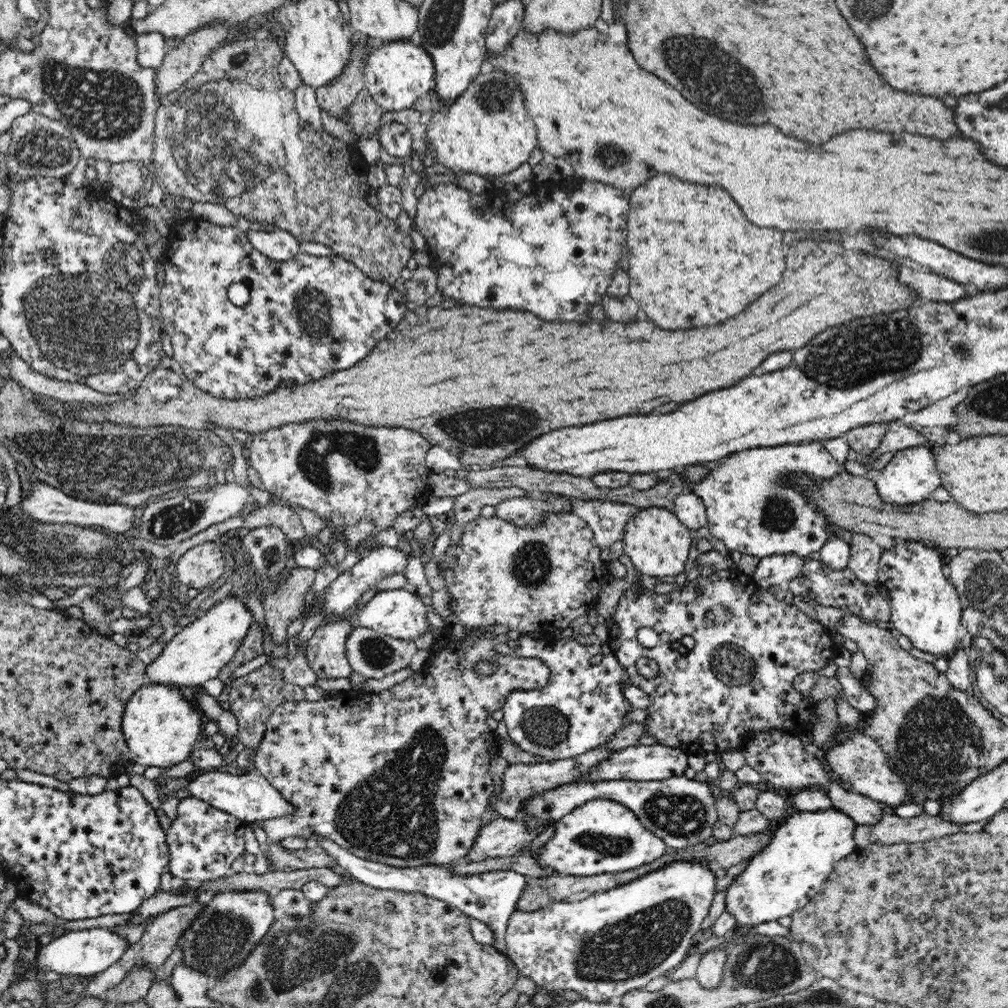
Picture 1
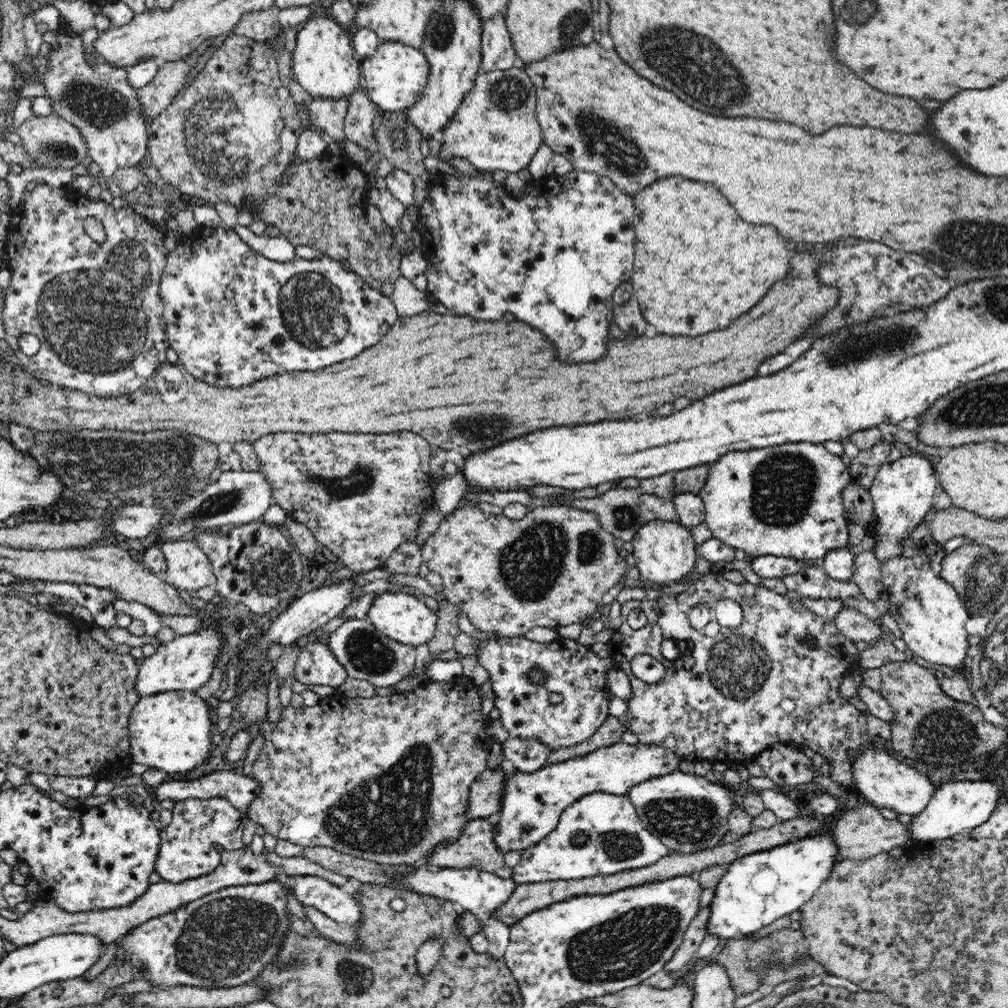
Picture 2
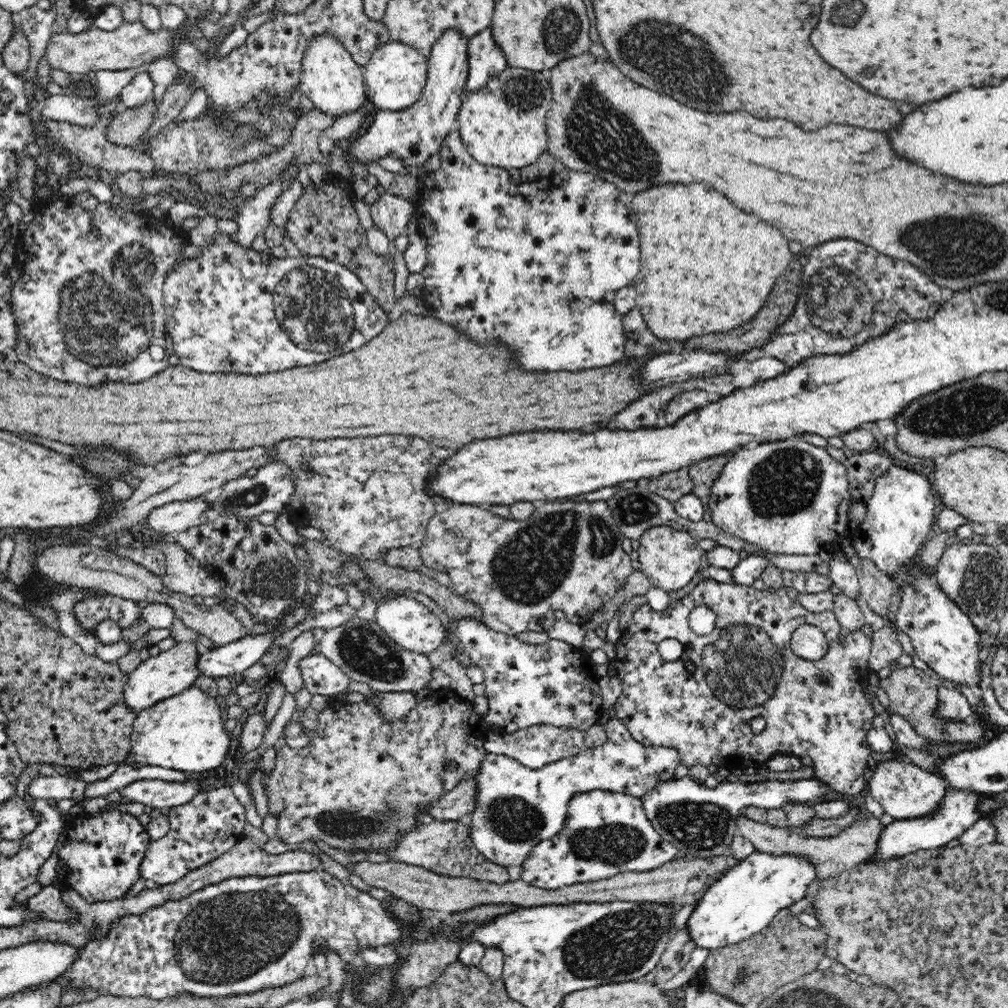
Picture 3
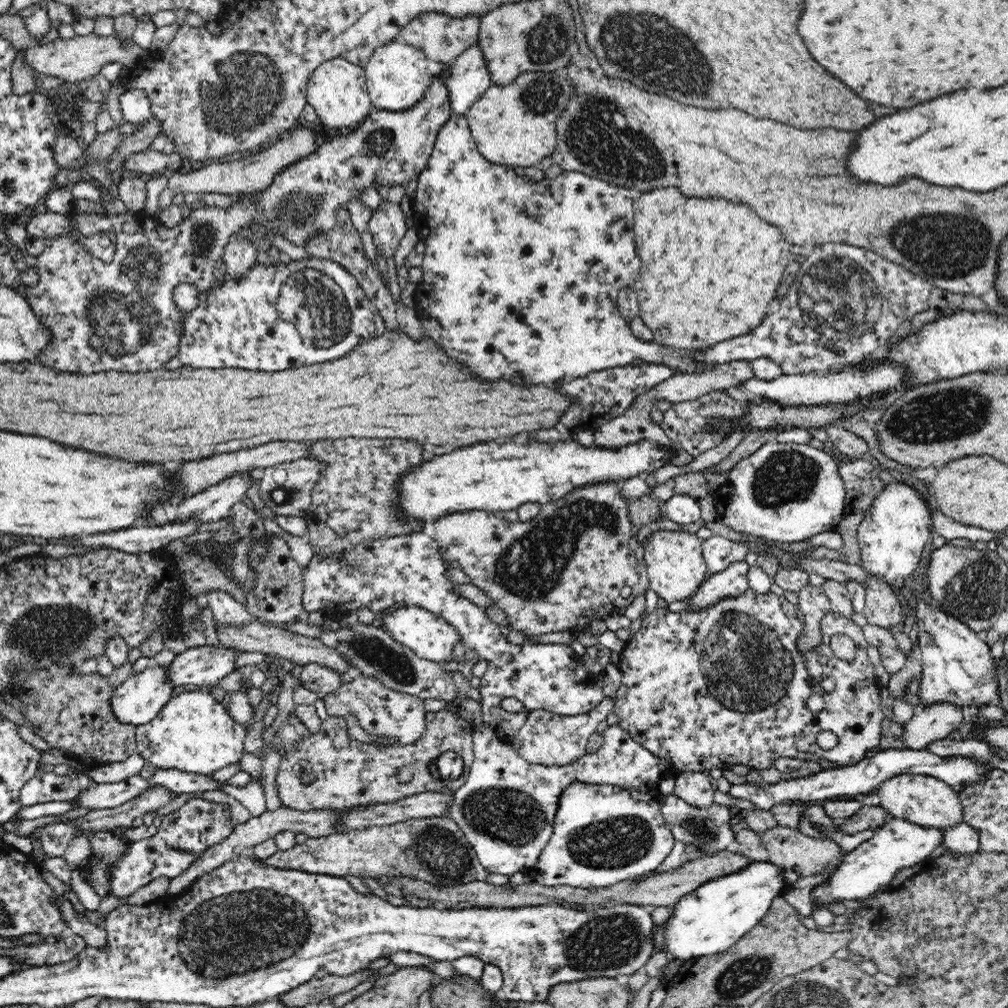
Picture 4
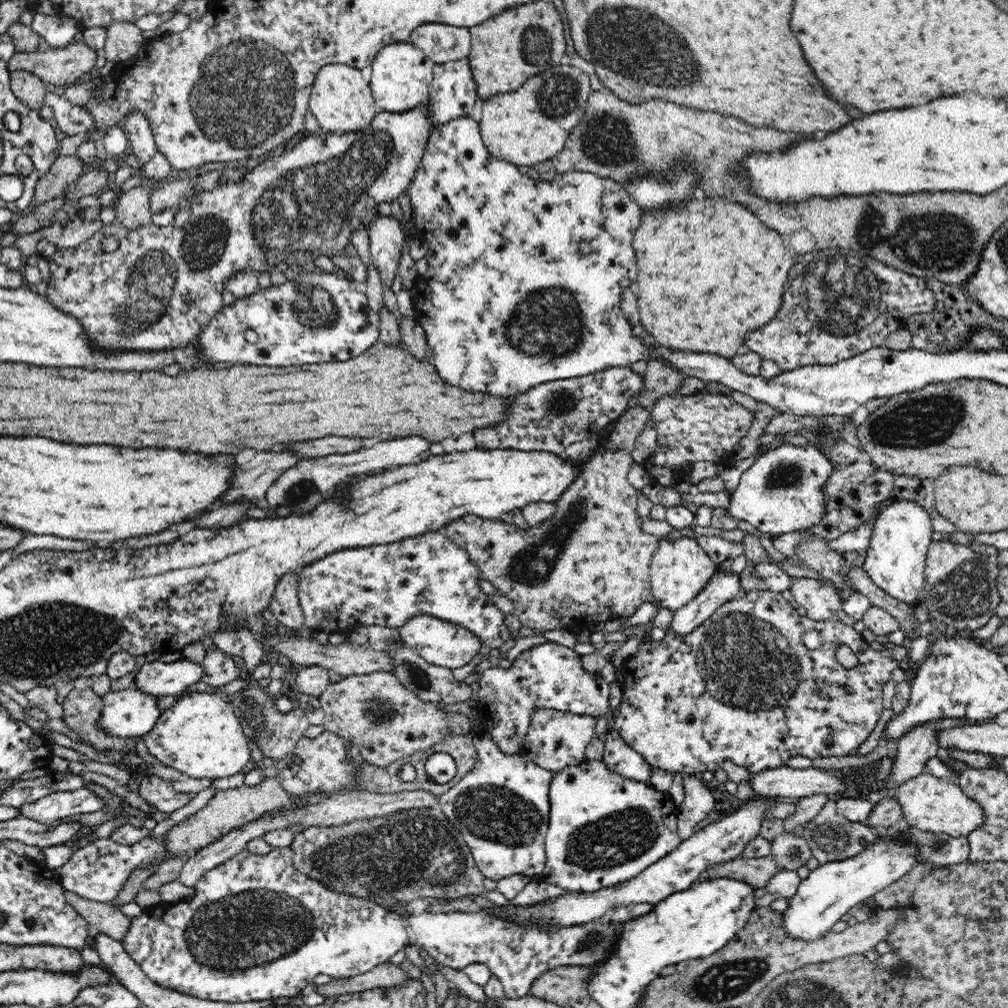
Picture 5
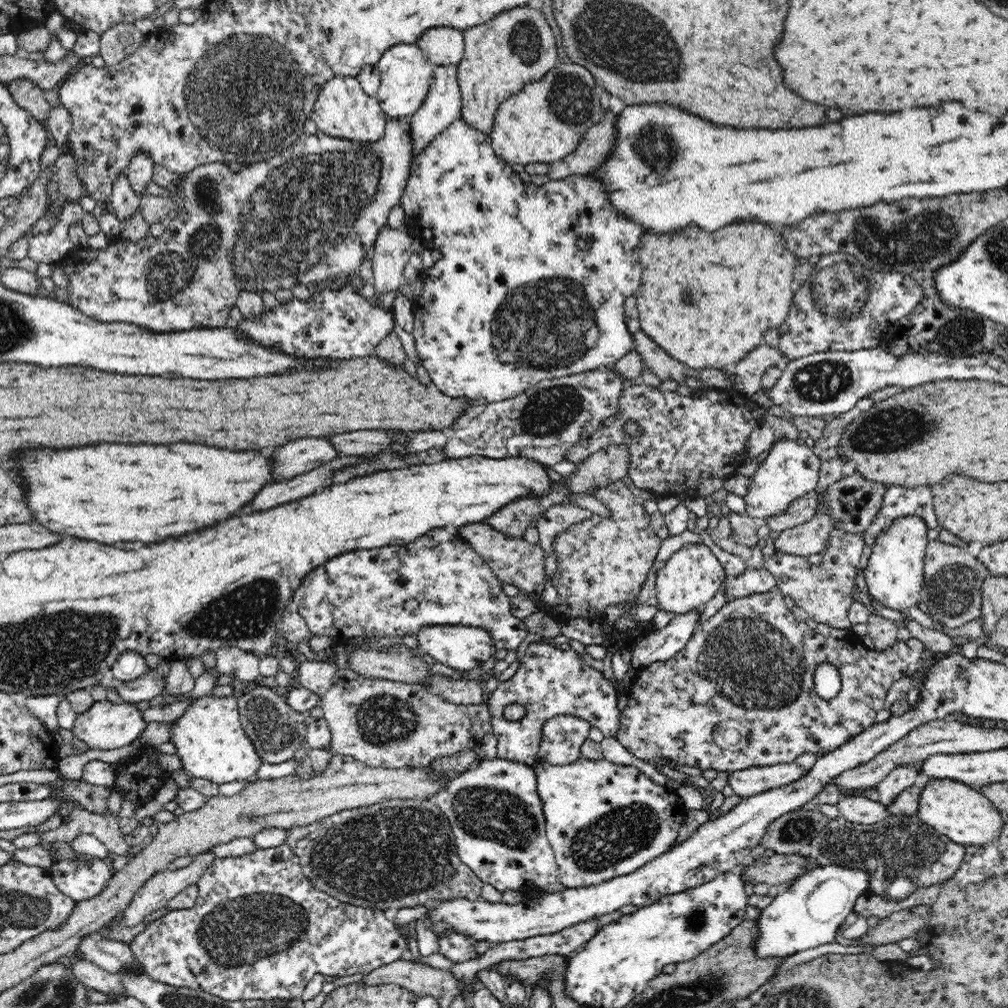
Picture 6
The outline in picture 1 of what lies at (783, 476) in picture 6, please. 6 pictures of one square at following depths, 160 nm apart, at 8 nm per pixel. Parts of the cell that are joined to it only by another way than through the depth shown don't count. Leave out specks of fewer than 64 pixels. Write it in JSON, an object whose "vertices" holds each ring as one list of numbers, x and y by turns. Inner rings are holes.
{"vertices":[[822,442,792,443,780,446,758,447,730,454,721,461,708,466,706,478,694,485,696,493,705,504,707,510,707,528,714,538,722,540,730,552,752,555,764,559,776,554,796,554,809,559,817,556,822,546,830,542,833,536,838,537,837,530,832,532,828,526,833,524,829,516,809,498,809,488,803,484,795,484,794,479,806,475,814,486,819,487,822,481,834,478,844,472,838,463,822,445]]}

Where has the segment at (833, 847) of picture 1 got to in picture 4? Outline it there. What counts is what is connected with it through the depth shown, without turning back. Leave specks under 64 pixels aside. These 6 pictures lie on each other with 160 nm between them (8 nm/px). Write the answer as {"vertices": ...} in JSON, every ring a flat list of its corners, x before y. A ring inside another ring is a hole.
{"vertices":[[768,861,750,863,745,869,715,878,684,894,672,906,665,923,652,928,652,952,662,951,670,959,682,961,720,954,740,940,770,908,770,902,787,886,782,869]]}

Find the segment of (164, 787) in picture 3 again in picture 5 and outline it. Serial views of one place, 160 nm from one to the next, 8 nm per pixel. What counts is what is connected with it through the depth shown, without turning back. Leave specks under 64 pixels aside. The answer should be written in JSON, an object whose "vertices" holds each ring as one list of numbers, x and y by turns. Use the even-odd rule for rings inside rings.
{"vertices":[[84,786,78,790,49,794,40,801,22,804,16,809,18,809,18,817,50,826,54,820,74,816,74,814,96,812,102,808,104,802]]}

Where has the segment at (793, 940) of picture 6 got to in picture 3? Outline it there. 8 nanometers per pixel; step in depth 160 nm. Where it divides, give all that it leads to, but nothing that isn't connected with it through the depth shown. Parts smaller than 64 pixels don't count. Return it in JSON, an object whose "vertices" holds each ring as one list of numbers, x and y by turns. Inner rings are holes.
{"vertices":[[948,786,945,797,934,814,922,818,894,819,890,824,883,826,876,842,876,852,866,860,866,863,885,863,913,852,944,847,950,840,958,839,976,820,982,819,976,806,978,806,978,793,952,789]]}

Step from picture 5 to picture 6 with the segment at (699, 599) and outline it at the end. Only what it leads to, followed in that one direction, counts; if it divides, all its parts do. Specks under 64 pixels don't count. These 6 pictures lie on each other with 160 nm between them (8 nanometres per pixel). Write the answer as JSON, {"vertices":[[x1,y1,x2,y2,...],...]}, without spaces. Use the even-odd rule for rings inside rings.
{"vertices":[[704,607,690,610,686,614,676,616,662,630,653,629,638,641,631,652,630,674,649,667,653,662,664,662,674,658,692,638,703,609]]}

